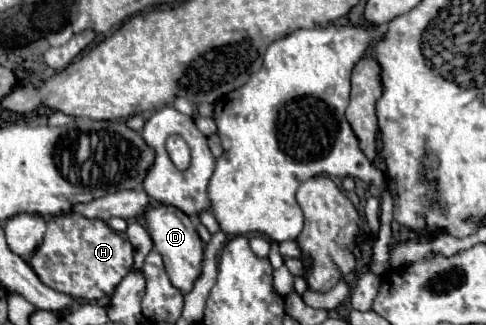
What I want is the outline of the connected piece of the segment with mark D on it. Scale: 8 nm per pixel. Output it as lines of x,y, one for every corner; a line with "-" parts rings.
152,204
144,216
148,222
148,234
154,240
154,250
162,254
164,268
170,282
186,296
194,288
198,276
202,274
202,262
204,262
204,244
196,232
196,226
184,212
180,212
174,206

